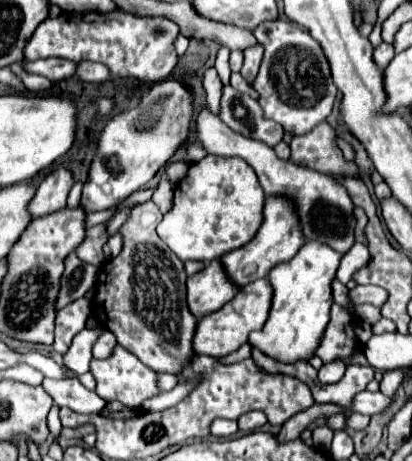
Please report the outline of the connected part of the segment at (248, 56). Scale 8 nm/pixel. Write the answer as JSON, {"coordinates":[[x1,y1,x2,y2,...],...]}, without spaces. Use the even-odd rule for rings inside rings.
{"coordinates":[[256,43,254,49,246,49,246,53,244,53,244,65,242,65,240,73,244,75,244,79,248,83,252,83,256,73,258,73,258,67,260,67,260,61,262,61,262,53,264,53,264,49,262,49,260,43]]}

